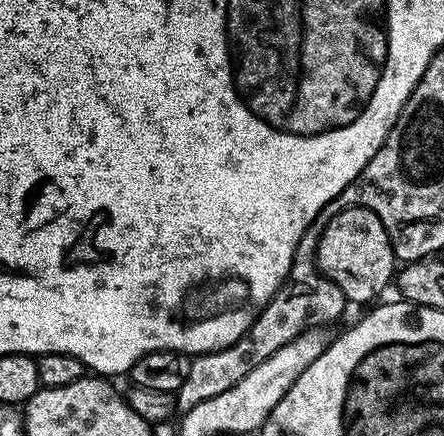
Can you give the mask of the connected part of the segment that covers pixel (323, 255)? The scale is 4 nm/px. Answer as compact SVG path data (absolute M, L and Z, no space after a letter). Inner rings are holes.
M348 207L343 209L343 213L335 213L331 221L323 229L319 237L317 246L317 269L331 280L339 289L343 289L346 300L353 303L372 304L376 295L381 295L385 291L385 286L392 284L395 279L395 260L391 249L391 237L387 237L387 229L383 229L383 221L371 209L366 207Z

